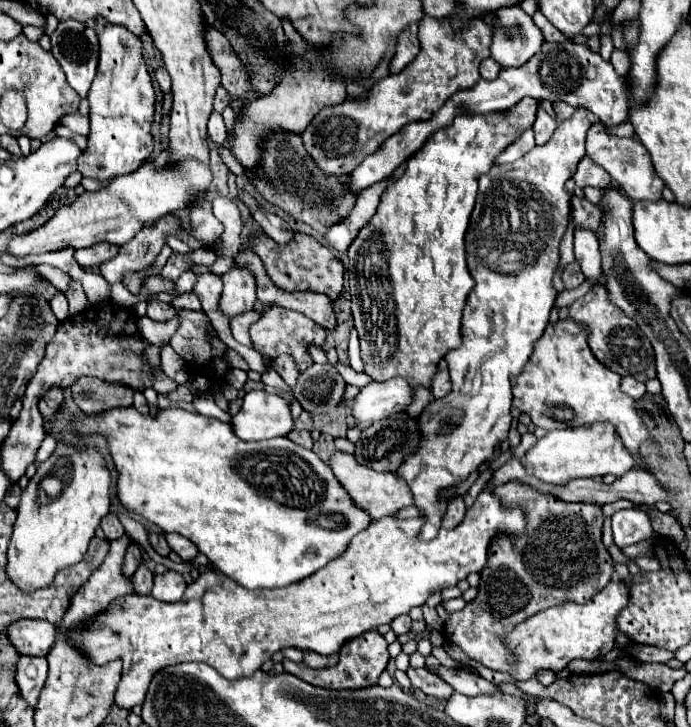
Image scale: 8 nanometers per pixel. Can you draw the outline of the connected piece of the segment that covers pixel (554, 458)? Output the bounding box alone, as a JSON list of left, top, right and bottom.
[521,423,635,485]

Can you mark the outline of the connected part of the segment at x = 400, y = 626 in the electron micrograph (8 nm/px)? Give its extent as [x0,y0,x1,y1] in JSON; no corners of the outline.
[391,615,411,635]

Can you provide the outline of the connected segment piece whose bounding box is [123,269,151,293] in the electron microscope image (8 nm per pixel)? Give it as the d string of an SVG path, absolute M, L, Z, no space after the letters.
M147 269L147 271L139 271L139 273L127 273L123 283L125 283L125 287L127 287L131 293L137 293L139 287L141 287L141 283L143 283L143 279L145 279L147 275L151 275L151 269Z

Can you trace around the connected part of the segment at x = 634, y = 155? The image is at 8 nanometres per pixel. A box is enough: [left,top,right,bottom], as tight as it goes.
[587,125,665,201]

